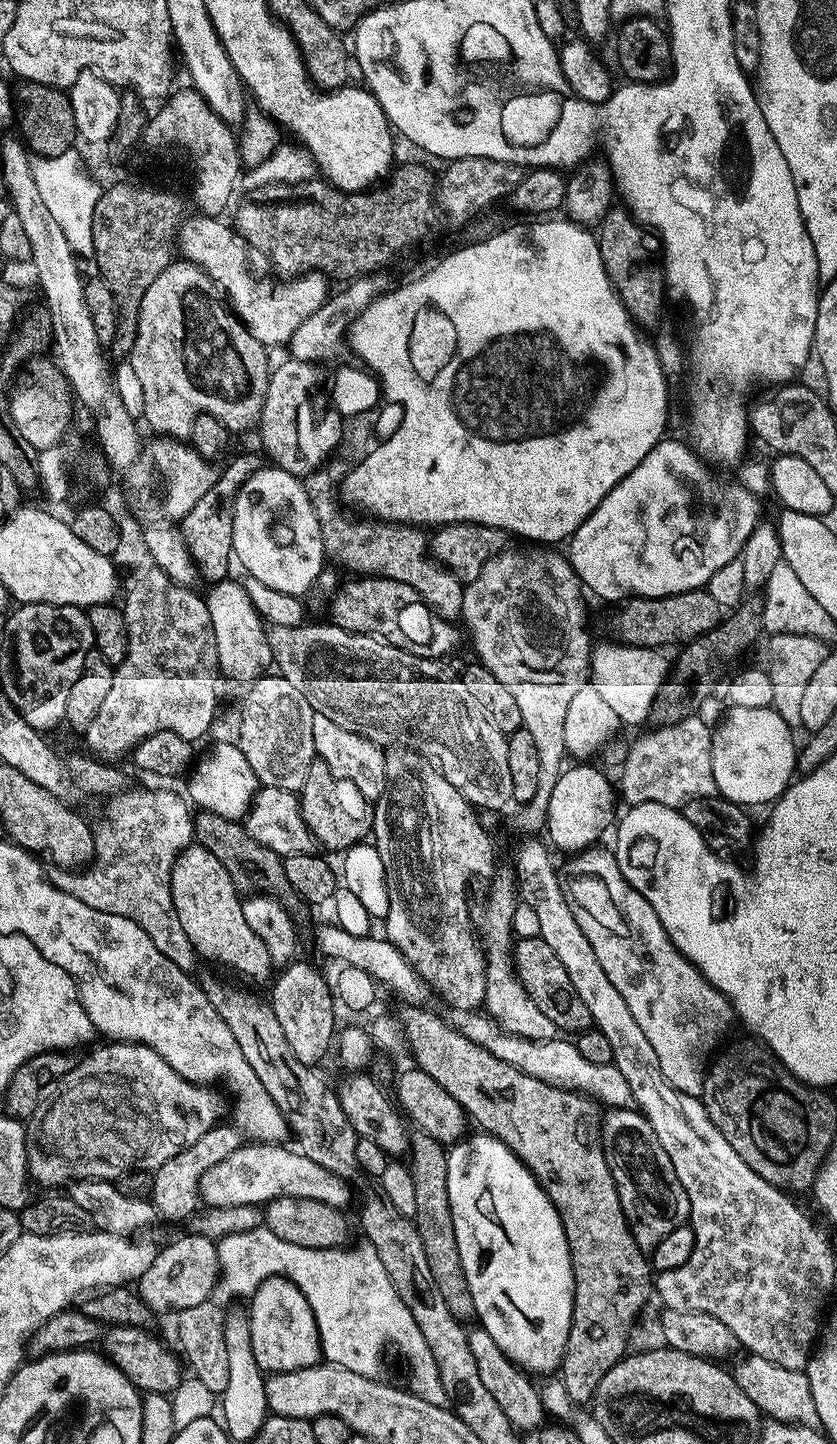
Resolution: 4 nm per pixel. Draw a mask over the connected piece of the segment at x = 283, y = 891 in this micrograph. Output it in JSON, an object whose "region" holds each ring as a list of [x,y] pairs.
{"region":[[[197,811],[194,816],[194,840],[222,862],[226,870],[230,870],[230,878],[236,891],[241,894],[267,894],[275,896],[281,902],[293,899],[294,893],[286,878],[283,859],[274,854],[274,850],[266,850],[262,842],[254,842],[245,830],[243,823],[230,818],[219,817],[216,813]]]}

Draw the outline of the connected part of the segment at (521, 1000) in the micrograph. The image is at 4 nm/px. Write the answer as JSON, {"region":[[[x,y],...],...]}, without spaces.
{"region":[[[511,875],[498,876],[491,881],[491,883],[493,882],[492,889],[489,890],[480,912],[478,908],[478,915],[474,920],[484,949],[486,994],[483,1007],[488,1015],[493,1016],[503,1026],[505,1032],[511,1035],[530,1040],[550,1040],[557,1035],[558,1030],[554,1026],[554,1022],[550,1022],[550,1018],[546,1018],[546,1014],[542,1014],[542,1010],[538,1010],[538,1006],[534,1006],[530,994],[526,994],[522,982],[517,978],[514,967],[512,919],[518,903],[518,889]]]}

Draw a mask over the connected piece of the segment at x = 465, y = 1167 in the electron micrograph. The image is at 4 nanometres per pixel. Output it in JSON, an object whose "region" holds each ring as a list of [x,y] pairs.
{"region":[[[476,1134],[473,1140],[465,1138],[451,1145],[447,1155],[450,1210],[453,1211],[462,1270],[474,1298],[475,1319],[520,1368],[532,1374],[555,1373],[570,1334],[574,1298],[570,1246],[562,1230],[562,1218],[524,1161],[519,1160],[501,1140],[487,1134]]]}

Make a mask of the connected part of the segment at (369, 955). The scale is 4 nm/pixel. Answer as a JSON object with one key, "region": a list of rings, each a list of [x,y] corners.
{"region":[[[329,922],[317,930],[316,944],[320,947],[322,955],[329,956],[332,960],[340,960],[338,962],[341,965],[364,970],[366,974],[373,977],[377,985],[383,986],[385,984],[400,999],[400,1002],[417,1006],[427,1005],[428,996],[430,997],[428,983],[417,974],[414,966],[410,966],[407,958],[387,938],[375,940],[374,937],[375,935],[372,934],[354,937],[354,935],[348,934],[346,930],[340,928],[337,923]]]}

